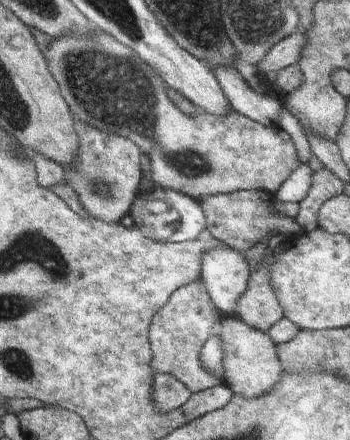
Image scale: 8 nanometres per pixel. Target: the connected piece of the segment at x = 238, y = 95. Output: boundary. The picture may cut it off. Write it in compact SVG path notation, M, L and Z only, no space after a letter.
M233 66L211 70L219 82L230 106L241 115L263 124L265 127L277 125L283 104L267 93L254 90Z

